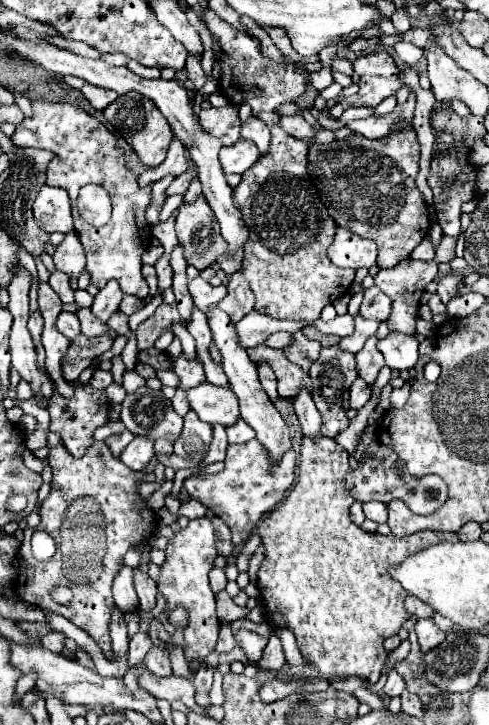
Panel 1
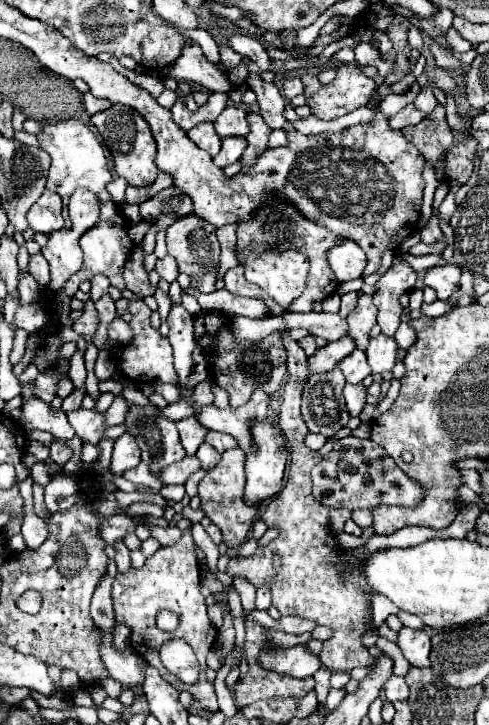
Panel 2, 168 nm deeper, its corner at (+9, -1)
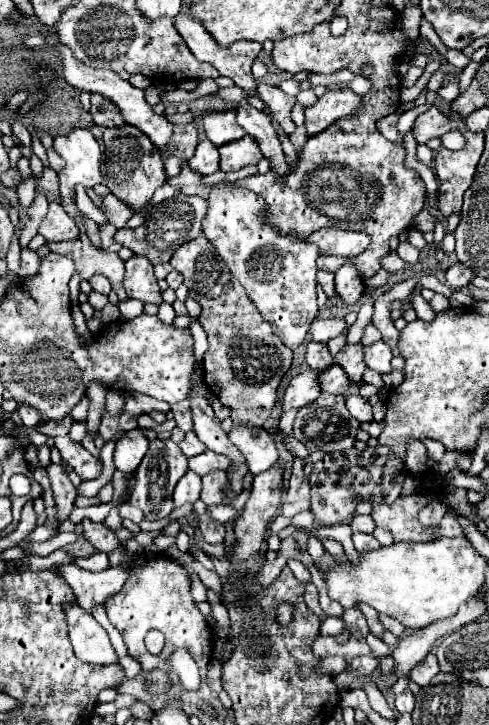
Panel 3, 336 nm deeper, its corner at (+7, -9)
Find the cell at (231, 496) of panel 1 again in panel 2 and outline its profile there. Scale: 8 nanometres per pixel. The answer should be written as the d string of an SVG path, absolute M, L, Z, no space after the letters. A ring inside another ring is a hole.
M233 448L223 454L221 462L205 474L205 478L199 484L199 498L201 508L205 510L205 516L223 532L223 542L229 548L239 548L239 544L245 542L259 506L247 506L243 500L243 488L245 488L245 452L241 448Z

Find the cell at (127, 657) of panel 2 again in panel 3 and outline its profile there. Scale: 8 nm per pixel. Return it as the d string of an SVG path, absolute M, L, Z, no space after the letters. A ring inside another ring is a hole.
M73 604L65 606L65 614L69 622L69 638L79 660L101 666L117 662L117 654L109 642L107 632L89 612Z

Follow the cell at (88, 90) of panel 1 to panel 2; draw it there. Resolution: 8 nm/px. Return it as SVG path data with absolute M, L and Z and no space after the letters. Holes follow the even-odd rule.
M91 92L83 94L83 102L85 102L85 108L87 108L89 116L93 116L95 112L101 112L101 110L107 110L107 108L111 108L109 100L105 100L105 98L95 98Z

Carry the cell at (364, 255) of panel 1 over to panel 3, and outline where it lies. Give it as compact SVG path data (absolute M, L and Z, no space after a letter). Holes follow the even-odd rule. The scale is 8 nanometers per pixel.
M345 262L335 272L335 290L343 298L345 304L353 304L353 302L357 302L361 298L365 286L363 286L363 280L361 280L359 270L355 268L355 264Z

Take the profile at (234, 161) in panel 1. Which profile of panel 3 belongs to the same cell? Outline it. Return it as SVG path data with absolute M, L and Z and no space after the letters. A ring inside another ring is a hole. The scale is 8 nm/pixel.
M249 136L219 146L219 154L223 172L239 170L247 164L259 164L259 160L263 158L263 154L259 152L259 144L255 144L255 140L251 140Z

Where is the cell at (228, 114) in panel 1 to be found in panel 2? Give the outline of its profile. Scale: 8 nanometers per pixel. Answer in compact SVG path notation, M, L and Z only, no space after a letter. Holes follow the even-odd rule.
M201 122L187 132L187 136L205 152L215 156L221 150L221 138L215 134L213 122Z

